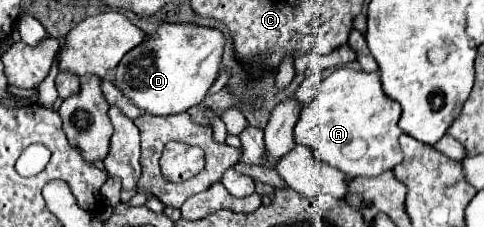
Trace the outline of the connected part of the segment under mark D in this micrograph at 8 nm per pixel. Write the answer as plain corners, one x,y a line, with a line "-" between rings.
164,23
158,27
156,37
150,37
124,55
114,71
112,83
130,99
130,103
152,115
182,113
204,101
206,91
220,69
222,47
224,37
216,29

